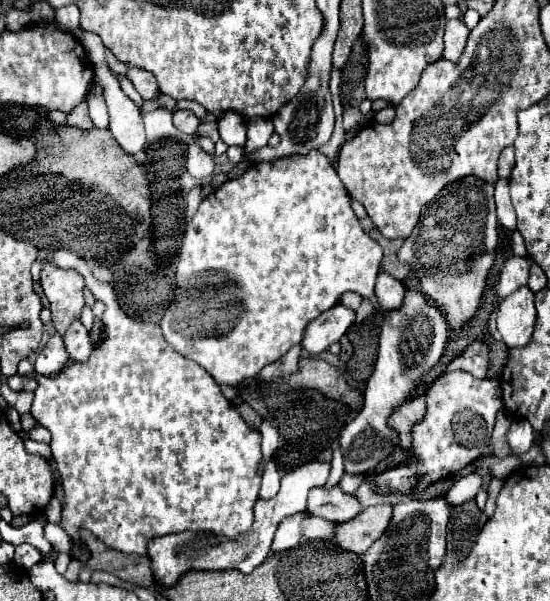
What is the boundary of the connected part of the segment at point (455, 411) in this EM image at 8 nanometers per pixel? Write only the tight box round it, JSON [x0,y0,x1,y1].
[372,371,502,495]

